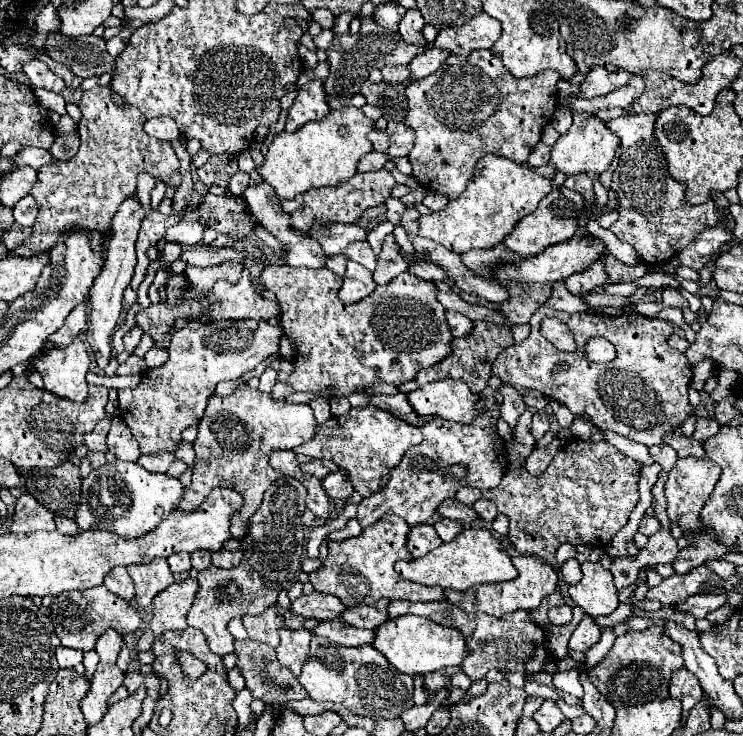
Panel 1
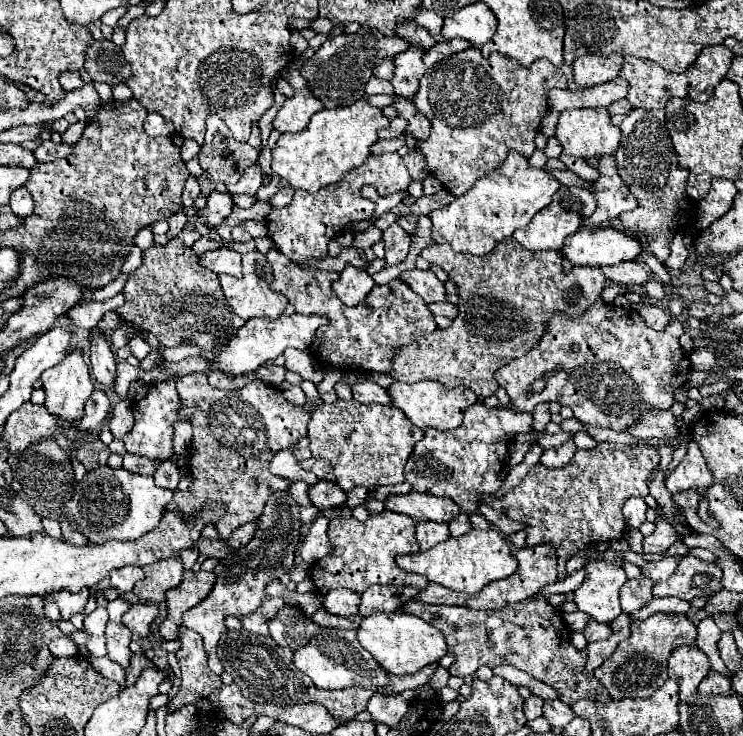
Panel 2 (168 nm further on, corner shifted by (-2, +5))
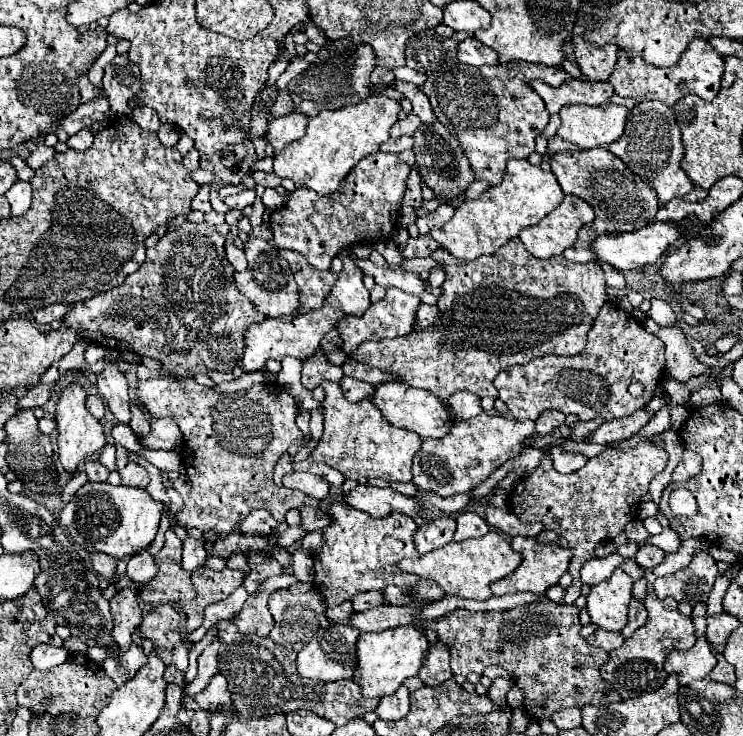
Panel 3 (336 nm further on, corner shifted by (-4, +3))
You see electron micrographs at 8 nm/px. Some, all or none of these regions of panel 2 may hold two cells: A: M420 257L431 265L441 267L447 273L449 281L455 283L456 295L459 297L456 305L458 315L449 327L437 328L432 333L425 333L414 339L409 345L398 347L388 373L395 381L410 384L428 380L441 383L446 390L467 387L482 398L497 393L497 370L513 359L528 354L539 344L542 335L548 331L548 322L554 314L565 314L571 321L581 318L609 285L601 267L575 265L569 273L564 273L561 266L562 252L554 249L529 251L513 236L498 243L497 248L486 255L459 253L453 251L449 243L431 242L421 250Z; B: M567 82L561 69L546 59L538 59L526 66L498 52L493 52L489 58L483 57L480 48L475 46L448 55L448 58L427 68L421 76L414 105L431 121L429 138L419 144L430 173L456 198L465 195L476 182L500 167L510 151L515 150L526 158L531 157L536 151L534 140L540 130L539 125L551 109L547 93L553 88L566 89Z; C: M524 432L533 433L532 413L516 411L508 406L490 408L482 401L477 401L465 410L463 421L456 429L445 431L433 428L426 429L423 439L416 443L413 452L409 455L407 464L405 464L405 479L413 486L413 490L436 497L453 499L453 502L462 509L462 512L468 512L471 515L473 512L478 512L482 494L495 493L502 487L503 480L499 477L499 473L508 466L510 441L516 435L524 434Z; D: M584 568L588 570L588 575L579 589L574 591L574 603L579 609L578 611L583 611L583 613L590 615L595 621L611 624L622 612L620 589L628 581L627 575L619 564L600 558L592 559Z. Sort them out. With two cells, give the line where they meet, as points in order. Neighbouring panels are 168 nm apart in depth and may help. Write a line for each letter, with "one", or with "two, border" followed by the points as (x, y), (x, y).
A: one
B: one
C: one
D: one

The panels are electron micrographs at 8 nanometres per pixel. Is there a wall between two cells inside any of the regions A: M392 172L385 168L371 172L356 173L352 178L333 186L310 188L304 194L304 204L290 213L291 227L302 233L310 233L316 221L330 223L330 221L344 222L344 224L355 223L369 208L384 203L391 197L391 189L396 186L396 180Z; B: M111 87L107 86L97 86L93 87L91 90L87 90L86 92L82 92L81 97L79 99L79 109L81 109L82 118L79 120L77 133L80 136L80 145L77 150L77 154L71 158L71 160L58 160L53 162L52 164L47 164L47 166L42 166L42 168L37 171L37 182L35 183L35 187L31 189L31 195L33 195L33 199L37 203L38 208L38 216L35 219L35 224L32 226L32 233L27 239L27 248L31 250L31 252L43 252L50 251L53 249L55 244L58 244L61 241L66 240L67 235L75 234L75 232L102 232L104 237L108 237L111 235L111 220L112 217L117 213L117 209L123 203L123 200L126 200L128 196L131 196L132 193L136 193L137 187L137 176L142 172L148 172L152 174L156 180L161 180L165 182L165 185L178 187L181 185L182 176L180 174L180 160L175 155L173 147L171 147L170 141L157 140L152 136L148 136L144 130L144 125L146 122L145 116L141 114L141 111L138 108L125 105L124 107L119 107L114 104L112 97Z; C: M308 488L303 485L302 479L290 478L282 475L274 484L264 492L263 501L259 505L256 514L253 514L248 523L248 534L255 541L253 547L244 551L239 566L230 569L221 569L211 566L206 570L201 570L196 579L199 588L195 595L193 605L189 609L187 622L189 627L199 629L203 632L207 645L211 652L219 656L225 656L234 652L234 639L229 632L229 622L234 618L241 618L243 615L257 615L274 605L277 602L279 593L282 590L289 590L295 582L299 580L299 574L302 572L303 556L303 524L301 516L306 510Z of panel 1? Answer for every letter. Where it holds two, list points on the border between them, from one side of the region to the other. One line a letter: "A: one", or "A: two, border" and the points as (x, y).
A: one
B: one
C: one

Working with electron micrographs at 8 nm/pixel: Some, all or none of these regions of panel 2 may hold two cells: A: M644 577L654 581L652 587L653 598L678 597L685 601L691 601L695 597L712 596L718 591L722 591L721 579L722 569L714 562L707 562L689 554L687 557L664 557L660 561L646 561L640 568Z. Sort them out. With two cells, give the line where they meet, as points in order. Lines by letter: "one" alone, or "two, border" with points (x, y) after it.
A: two, border (680, 558), (676, 567), (667, 578), (654, 582)

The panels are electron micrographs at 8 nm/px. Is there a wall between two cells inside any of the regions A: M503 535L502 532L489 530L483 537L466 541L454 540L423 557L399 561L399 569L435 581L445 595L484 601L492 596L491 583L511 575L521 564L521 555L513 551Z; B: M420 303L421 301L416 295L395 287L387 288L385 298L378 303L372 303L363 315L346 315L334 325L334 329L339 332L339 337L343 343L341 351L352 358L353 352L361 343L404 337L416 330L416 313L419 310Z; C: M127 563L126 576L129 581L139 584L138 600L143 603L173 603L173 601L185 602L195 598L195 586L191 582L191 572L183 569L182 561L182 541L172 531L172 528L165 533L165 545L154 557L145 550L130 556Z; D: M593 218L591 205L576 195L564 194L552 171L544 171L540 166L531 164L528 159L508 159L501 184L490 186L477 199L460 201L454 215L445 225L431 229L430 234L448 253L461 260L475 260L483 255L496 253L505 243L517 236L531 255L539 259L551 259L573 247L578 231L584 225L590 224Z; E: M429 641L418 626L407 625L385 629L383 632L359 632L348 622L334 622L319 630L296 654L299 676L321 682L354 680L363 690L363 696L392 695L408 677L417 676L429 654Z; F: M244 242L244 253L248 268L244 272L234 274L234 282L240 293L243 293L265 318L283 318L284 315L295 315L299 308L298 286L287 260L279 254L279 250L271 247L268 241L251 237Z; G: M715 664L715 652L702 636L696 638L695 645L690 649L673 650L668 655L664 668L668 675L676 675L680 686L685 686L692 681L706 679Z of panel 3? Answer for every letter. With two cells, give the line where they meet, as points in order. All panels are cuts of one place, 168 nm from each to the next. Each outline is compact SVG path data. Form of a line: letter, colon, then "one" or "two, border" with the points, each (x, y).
A: one
B: one
C: two, border (154, 557), (153, 562), (157, 570), (146, 585), (140, 588)
D: two, border (564, 194), (562, 201), (556, 207), (534, 224), (524, 228), (518, 235)
E: two, border (360, 632), (356, 640), (354, 679)
F: one
G: one

